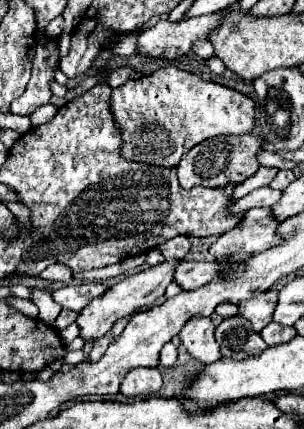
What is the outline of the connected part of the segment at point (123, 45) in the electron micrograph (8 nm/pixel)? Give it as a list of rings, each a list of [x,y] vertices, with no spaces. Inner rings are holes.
[[[136,31],[136,33],[132,33],[132,35],[124,35],[120,41],[116,41],[116,43],[112,45],[112,53],[120,55],[120,57],[130,57],[130,55],[134,55],[134,53],[136,53],[136,37],[138,37],[138,33],[140,33],[140,31]]]

